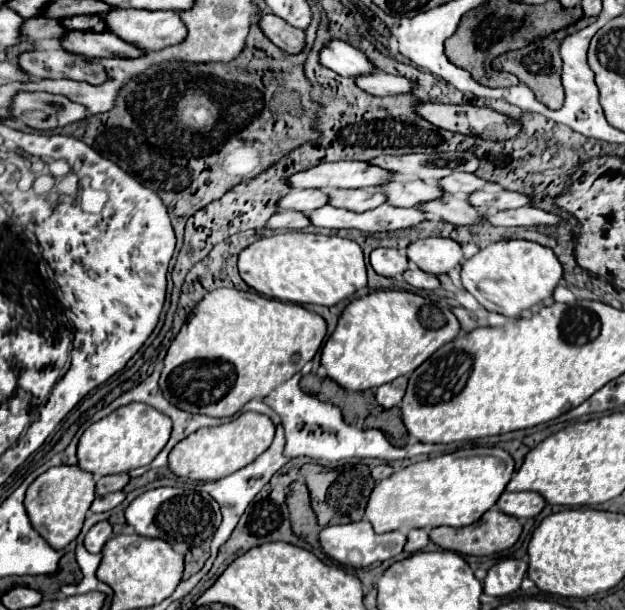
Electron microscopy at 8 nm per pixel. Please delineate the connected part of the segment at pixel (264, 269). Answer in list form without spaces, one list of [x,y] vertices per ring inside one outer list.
[[[288,231],[264,237],[240,253],[238,269],[242,279],[258,293],[300,305],[336,305],[368,287],[362,247],[352,239],[338,235]]]

